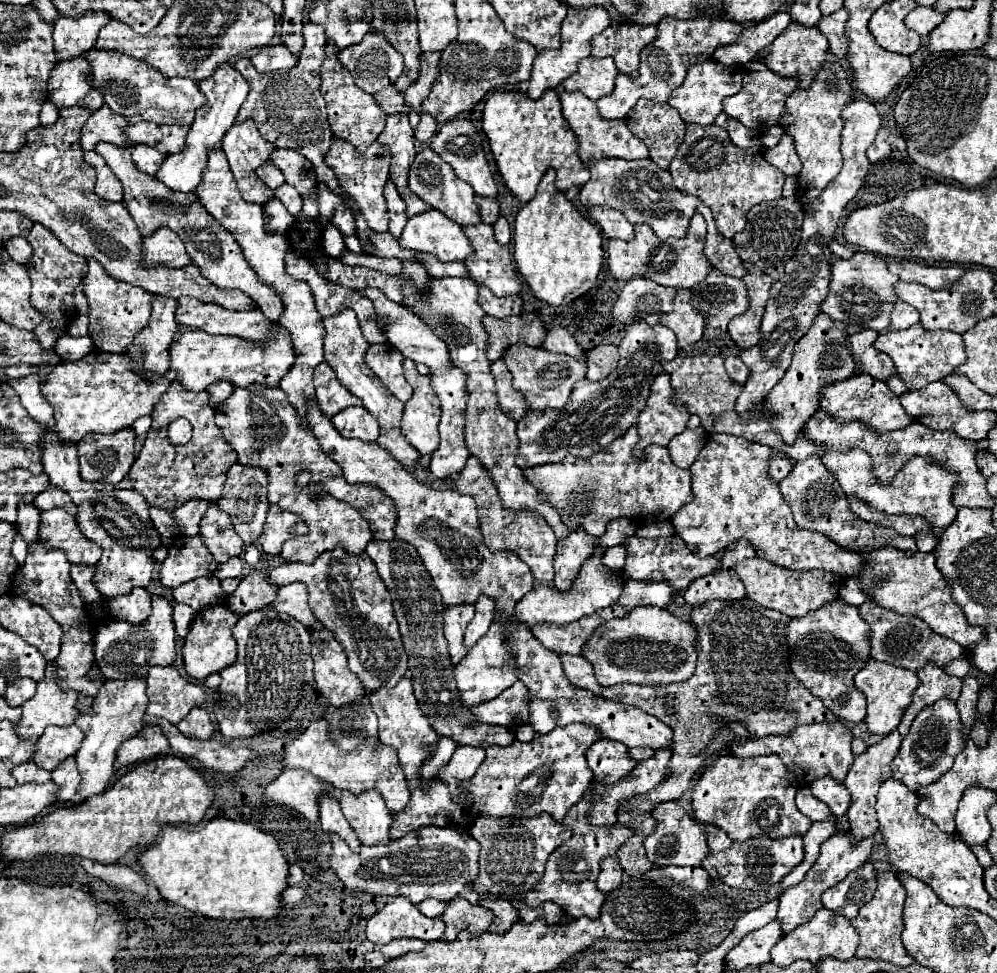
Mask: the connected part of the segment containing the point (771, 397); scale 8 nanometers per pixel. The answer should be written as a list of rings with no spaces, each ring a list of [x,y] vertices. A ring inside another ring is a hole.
[[[818,314],[810,330],[802,336],[802,340],[798,340],[790,368],[766,396],[766,408],[780,416],[772,424],[774,430],[782,434],[784,442],[792,444],[806,420],[818,410],[818,390],[822,390],[826,382],[842,382],[842,378],[858,374],[858,366],[854,366],[854,358],[850,358],[850,346],[846,346],[846,338],[860,330],[862,328],[856,324],[832,322],[826,318],[826,314]]]

